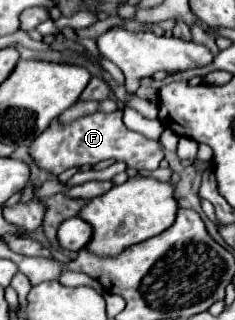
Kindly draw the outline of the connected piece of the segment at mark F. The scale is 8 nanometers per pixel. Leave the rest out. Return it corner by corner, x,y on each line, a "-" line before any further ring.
116,110
110,114
94,112
94,114
88,114
84,118
68,122
68,124
62,124
56,118
54,122
50,122
50,126
38,138
34,138
34,142
28,148
28,154
38,168
58,176
68,168
74,168
74,166
78,168
84,164
92,166
100,160
124,162
126,166
136,168
136,170
140,170
140,168
156,170
160,160
164,158
164,148
160,146
160,142
128,130
122,122
122,110

